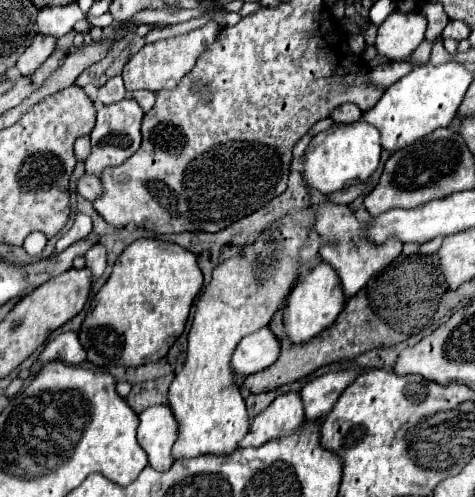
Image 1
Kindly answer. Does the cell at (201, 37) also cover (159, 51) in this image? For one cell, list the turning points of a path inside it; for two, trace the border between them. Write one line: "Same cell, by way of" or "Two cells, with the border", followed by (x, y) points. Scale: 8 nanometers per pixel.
Same cell, by way of (180, 50)

